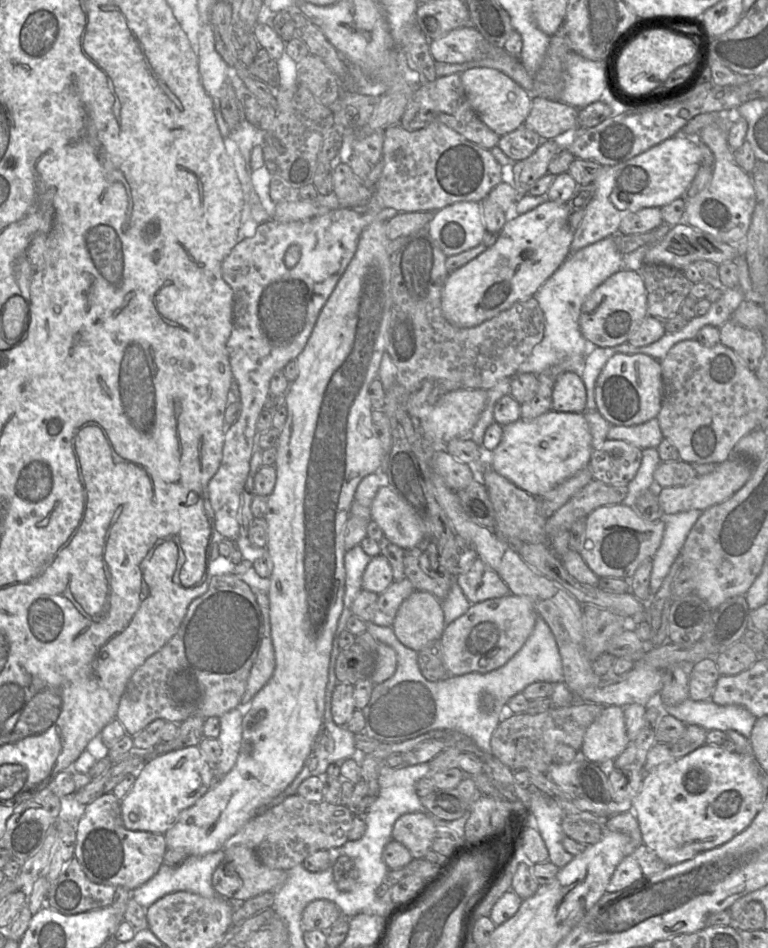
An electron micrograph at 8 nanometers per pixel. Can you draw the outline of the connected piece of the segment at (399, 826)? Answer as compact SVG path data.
M407 813L397 819L392 839L403 844L413 859L422 859L431 850L437 827L424 813Z

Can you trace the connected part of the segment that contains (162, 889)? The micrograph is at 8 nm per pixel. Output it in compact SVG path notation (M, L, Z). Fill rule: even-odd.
M224 849L201 855L188 856L176 866L162 864L149 881L132 891L132 898L143 908L148 909L161 898L176 892L191 892L206 898L221 897L212 886L212 876L224 859Z

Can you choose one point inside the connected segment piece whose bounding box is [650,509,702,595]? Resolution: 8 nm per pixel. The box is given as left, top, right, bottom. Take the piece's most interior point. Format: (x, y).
(677, 526)

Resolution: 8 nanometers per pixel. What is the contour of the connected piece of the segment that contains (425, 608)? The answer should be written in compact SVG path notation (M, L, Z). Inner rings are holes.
M414 591L403 601L392 624L399 641L416 652L439 640L445 627L442 602L424 591Z

